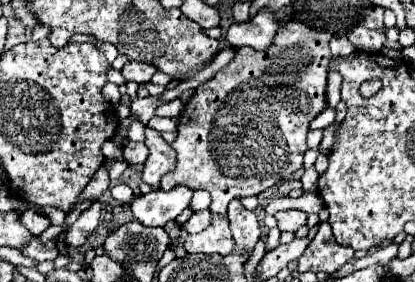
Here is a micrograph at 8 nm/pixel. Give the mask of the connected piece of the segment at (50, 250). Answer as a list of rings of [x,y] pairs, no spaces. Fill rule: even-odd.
[[[34,238],[24,250],[22,250],[24,256],[32,258],[36,264],[40,262],[54,262],[56,256],[58,256],[58,248],[56,248],[56,242],[50,240],[46,244],[42,244],[38,238]]]

